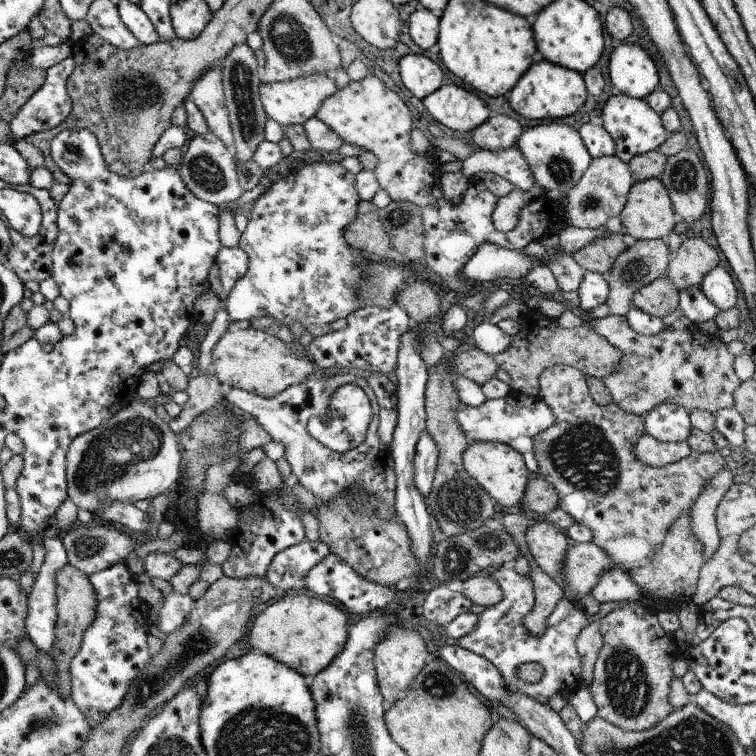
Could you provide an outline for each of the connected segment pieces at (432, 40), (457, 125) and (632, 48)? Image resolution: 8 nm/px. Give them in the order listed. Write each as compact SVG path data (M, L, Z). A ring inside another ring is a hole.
M428 9L416 10L406 21L410 38L422 50L428 50L438 42L440 19Z
M456 84L442 85L422 99L427 117L456 132L470 132L484 124L492 112L474 92Z
M619 44L610 56L609 76L622 94L645 99L659 87L654 61L638 44Z

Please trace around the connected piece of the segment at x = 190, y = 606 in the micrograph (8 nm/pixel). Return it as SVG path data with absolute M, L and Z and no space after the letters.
M174 588L170 593L162 594L162 596L164 604L159 609L156 627L168 635L186 622L188 614L194 610L195 601L189 594L182 595Z

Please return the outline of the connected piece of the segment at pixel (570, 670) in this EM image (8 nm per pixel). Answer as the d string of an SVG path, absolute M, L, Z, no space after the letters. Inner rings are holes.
M513 565L499 567L489 572L492 580L496 580L504 591L504 598L494 606L486 607L482 613L477 614L476 628L458 640L458 644L490 660L500 671L506 688L519 695L532 696L538 702L548 704L548 700L556 694L570 697L571 693L584 684L582 678L582 659L576 648L576 638L580 631L588 624L588 613L584 606L566 600L564 596L556 610L546 620L546 632L543 636L528 634L524 628L524 616L534 608L534 587L532 579L522 576L513 569ZM526 663L538 663L544 668L545 677L536 684L530 684L518 678L518 666Z

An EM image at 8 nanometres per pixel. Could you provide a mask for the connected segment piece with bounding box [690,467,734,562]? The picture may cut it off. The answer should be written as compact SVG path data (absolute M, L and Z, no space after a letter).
M727 467L716 472L714 478L710 478L710 482L700 492L690 512L693 532L703 544L702 556L705 562L714 556L720 544L715 512L724 493L733 485L733 476L734 473Z

